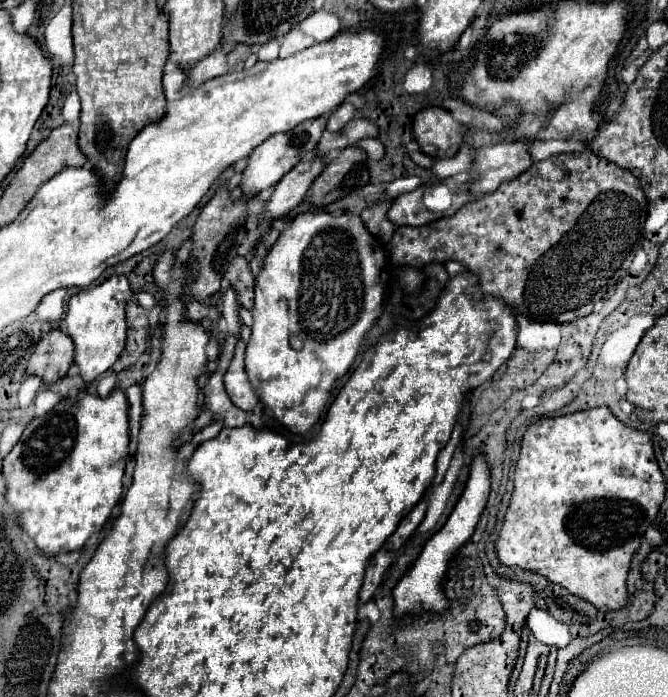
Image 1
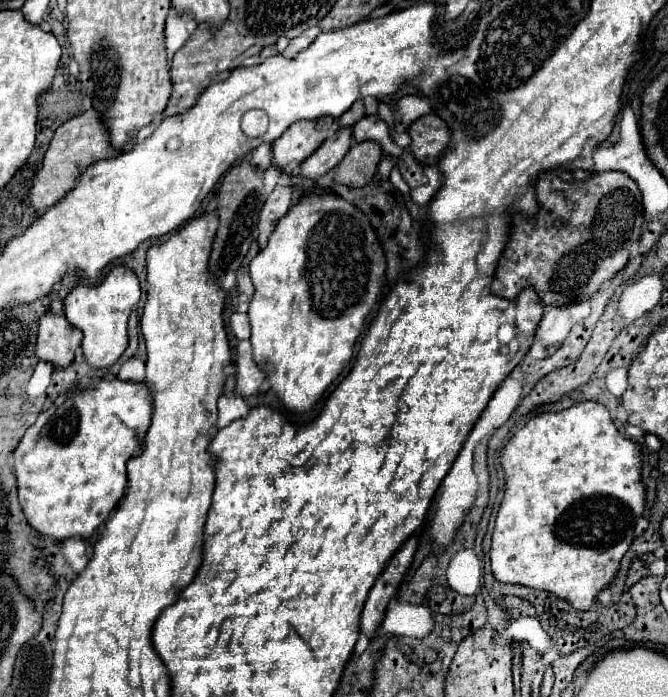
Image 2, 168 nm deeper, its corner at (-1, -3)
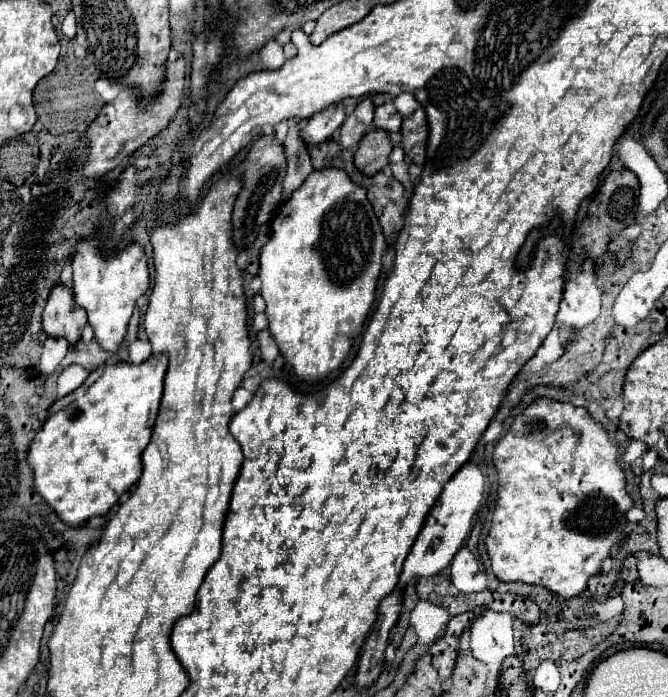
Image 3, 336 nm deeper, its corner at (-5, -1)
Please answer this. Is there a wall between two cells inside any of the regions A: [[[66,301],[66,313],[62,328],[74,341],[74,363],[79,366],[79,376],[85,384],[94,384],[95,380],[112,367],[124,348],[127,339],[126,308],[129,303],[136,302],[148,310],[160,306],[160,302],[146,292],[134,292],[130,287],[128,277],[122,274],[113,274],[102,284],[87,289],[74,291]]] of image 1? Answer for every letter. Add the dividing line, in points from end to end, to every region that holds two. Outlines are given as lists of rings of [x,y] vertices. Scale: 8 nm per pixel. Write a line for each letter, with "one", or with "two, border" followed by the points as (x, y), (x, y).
A: one

